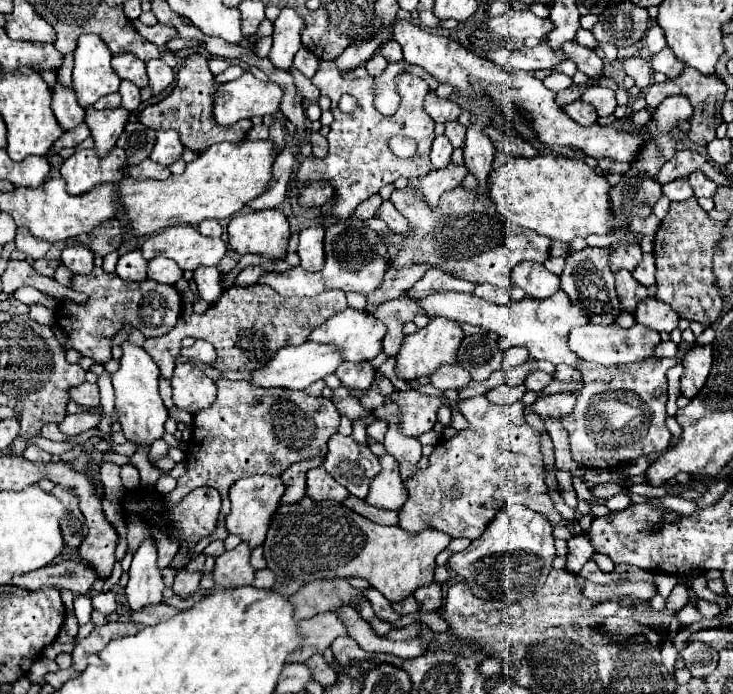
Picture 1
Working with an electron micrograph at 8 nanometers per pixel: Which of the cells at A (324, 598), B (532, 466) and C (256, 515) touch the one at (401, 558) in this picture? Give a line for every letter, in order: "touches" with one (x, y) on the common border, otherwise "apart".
A: touches (325, 578)
B: touches (424, 528)
C: touches (269, 522)

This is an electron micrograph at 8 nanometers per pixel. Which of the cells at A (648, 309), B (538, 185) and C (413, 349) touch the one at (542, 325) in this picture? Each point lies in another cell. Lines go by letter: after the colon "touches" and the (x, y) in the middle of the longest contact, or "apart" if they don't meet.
A: apart
B: apart
C: touches (448, 318)

